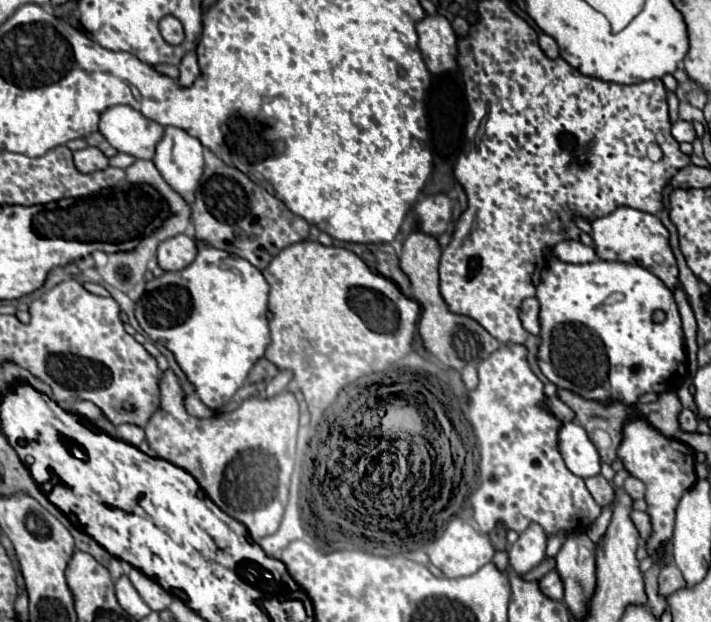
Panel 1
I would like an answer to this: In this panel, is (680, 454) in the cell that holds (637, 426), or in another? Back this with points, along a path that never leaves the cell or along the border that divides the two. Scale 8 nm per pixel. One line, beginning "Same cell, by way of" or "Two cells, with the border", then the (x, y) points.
Same cell, by way of (668, 447)

